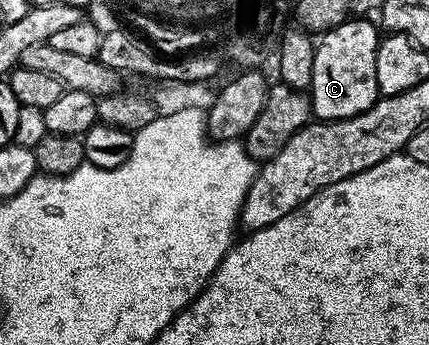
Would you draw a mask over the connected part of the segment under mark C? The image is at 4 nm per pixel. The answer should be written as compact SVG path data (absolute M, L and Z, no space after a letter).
M347 19L321 34L322 42L317 42L314 51L312 83L308 90L310 108L319 122L343 121L366 113L378 100L376 51L380 29L375 22L374 25L370 19Z

